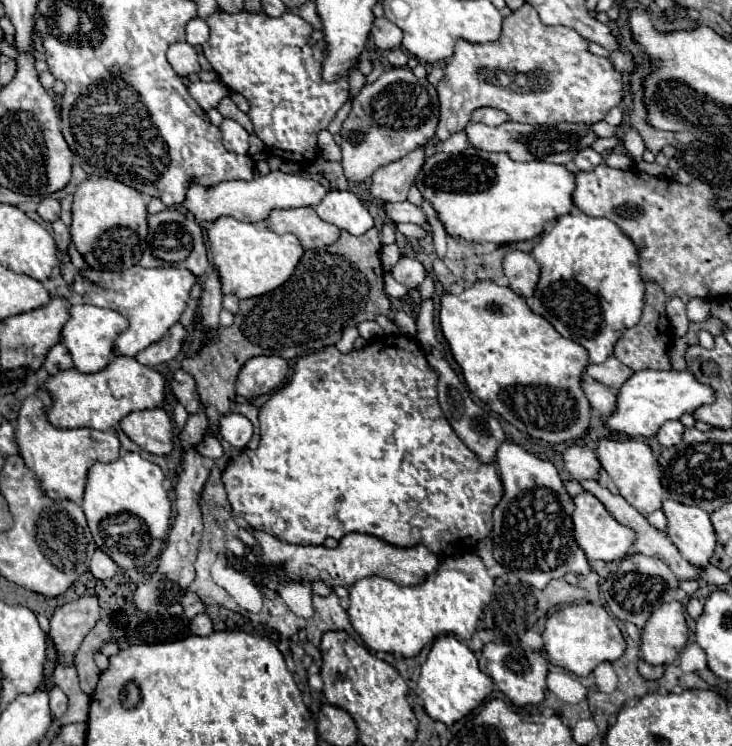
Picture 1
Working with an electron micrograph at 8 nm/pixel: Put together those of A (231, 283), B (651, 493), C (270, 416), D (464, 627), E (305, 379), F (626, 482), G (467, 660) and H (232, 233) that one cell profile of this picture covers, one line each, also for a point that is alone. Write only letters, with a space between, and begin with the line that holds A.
A H
B F
C E
D
G

